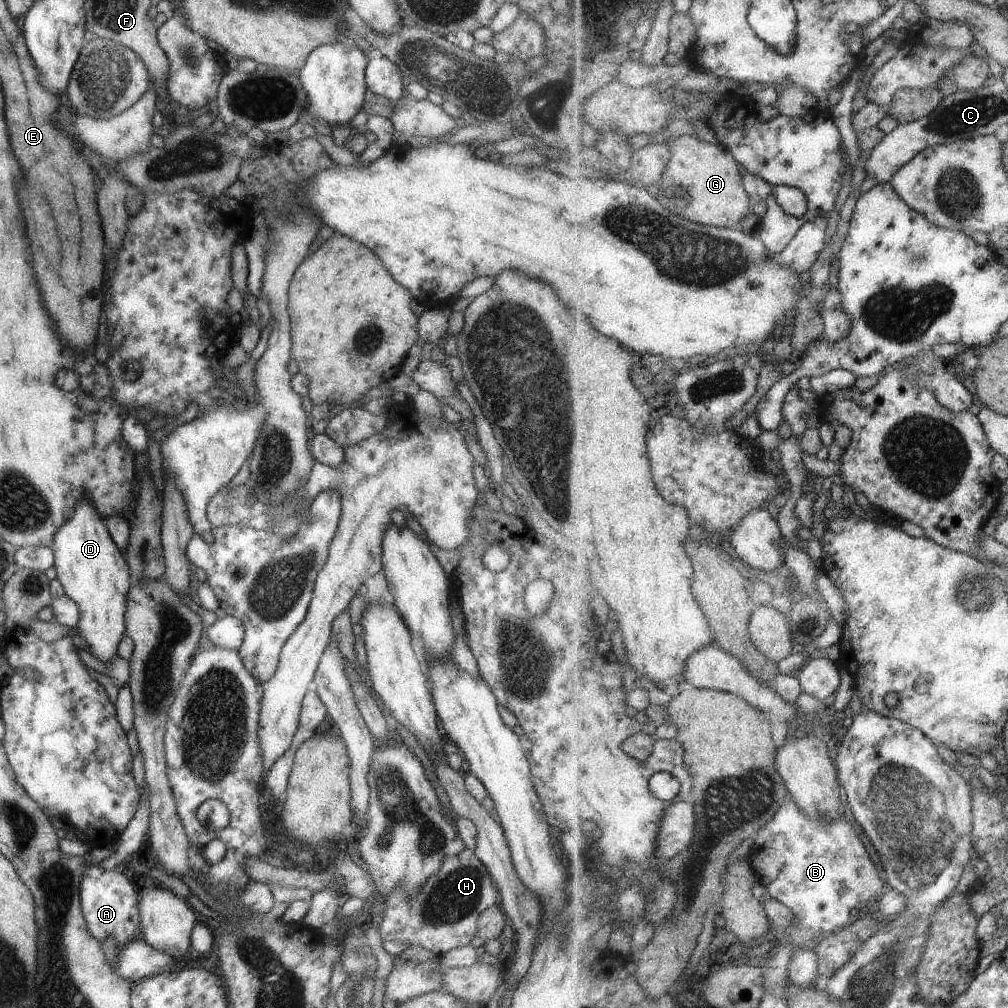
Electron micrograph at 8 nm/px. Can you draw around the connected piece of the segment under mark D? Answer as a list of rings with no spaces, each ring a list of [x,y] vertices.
[[[81,498],[72,511],[72,515],[54,532],[51,546],[56,579],[61,583],[64,594],[77,605],[79,616],[76,622],[79,636],[85,640],[87,654],[94,663],[104,667],[116,656],[116,648],[125,632],[124,612],[126,609],[127,592],[130,589],[130,570],[122,552],[111,540],[103,518],[92,507],[88,499]]]

